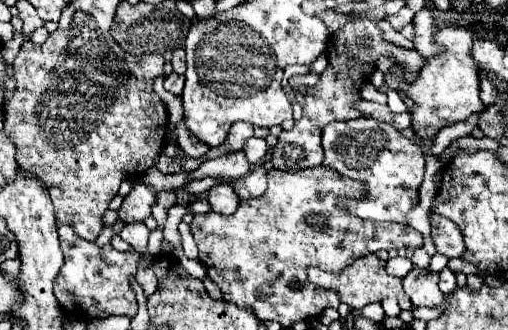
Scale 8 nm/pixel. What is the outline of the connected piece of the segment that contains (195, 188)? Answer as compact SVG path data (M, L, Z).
M206 177L200 180L193 180L192 182L189 182L183 187L183 190L187 193L198 195L208 191L212 186L215 186L220 182L222 182L222 178Z

